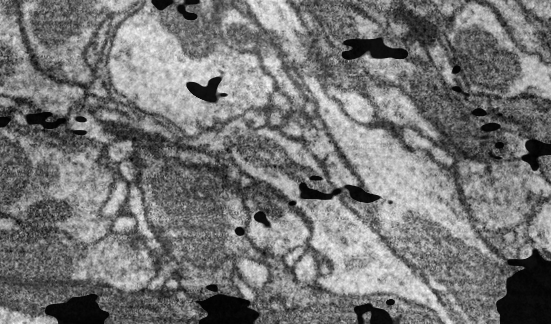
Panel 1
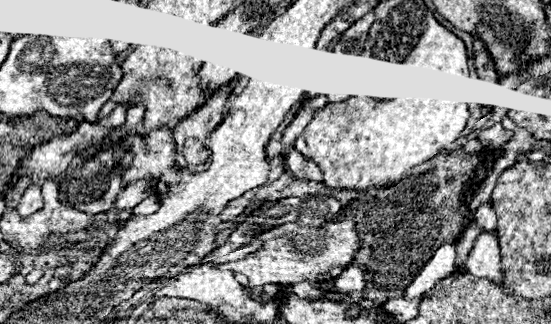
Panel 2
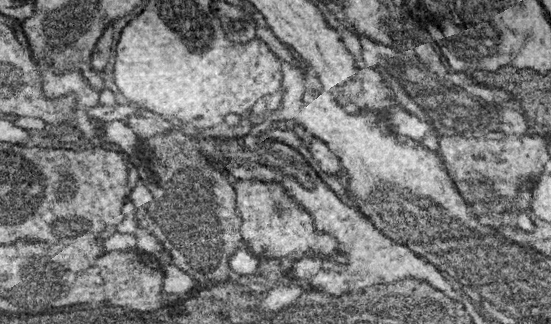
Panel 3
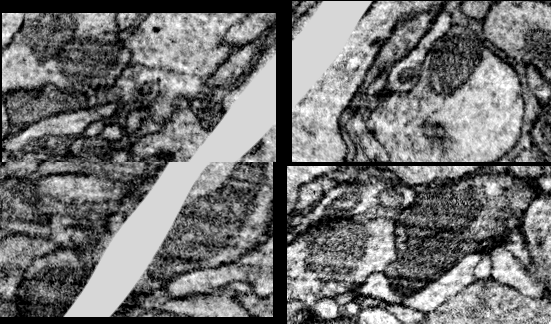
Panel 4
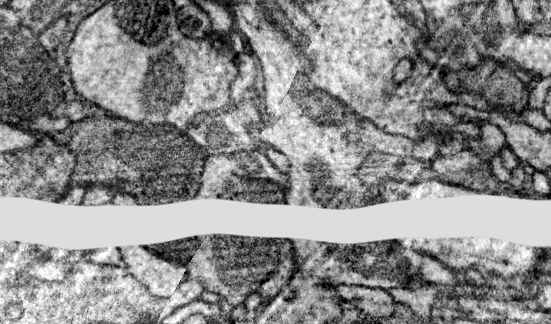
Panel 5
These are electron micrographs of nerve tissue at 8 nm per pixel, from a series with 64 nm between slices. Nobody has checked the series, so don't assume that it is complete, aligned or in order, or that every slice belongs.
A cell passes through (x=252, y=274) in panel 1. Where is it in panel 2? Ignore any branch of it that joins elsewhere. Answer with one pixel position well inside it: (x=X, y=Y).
(x=352, y=280)

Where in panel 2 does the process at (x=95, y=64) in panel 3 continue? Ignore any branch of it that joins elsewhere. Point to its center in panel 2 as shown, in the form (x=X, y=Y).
(x=485, y=68)

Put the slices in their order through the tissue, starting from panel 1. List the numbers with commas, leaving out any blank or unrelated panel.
1, 3, 2, 4, 5

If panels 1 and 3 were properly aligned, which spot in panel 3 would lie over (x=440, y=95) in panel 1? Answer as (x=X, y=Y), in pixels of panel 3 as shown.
(x=420, y=77)

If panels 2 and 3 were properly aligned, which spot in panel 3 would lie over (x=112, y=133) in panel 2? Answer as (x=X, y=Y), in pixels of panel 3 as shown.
(x=436, y=76)

